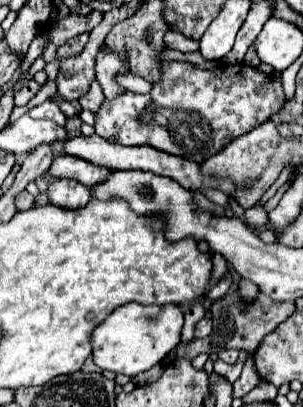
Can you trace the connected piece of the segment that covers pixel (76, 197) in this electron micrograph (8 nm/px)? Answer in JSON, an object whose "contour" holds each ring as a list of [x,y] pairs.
{"contour":[[[55,180],[49,184],[47,192],[49,192],[51,204],[59,208],[69,208],[69,210],[83,208],[91,200],[89,188],[85,188],[83,184],[77,184],[75,180]]]}

